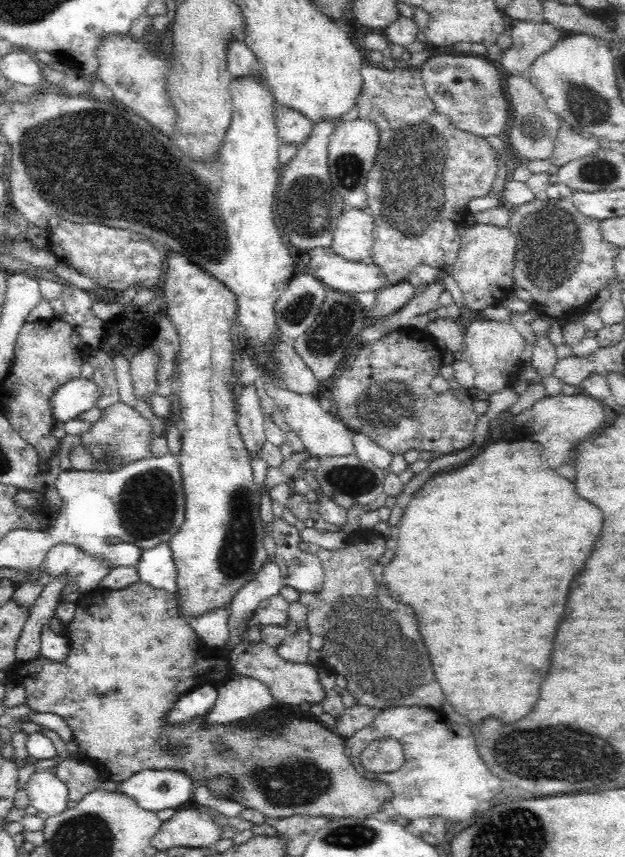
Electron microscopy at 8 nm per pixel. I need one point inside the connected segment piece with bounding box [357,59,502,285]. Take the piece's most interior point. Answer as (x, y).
(425, 173)

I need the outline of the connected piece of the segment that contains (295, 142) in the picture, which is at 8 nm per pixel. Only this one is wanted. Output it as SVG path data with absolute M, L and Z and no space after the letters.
M280 106L274 112L274 118L280 145L290 144L290 146L302 147L313 130L314 124L299 112L286 106Z

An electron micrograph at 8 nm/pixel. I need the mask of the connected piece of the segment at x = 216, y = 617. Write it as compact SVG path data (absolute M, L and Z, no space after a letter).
M220 603L201 613L184 615L188 623L200 633L204 643L210 647L224 648L225 642L231 637L228 626L230 608L231 605L228 603Z

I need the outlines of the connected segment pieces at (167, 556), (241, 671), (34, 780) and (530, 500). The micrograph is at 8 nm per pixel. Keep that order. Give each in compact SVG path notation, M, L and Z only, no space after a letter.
M169 541L143 550L142 561L138 562L136 569L140 580L178 595L178 571Z
M244 640L226 654L227 661L236 675L259 680L269 688L275 703L282 704L324 704L328 698L328 689L322 685L318 674L318 665L308 663L292 664L282 660L275 651L275 647L268 646L264 641L259 643Z
M55 772L34 773L25 784L29 802L42 813L50 816L62 814L66 810L67 788L56 779Z
M510 437L504 442L492 444L478 458L474 458L466 468L462 468L460 472L428 479L421 486L416 498L410 500L407 507L403 509L402 518L394 530L398 535L395 556L386 564L383 572L387 591L390 592L392 598L414 606L414 610L418 612L420 632L422 632L422 636L428 644L428 650L432 654L434 674L436 674L442 690L446 692L446 700L452 704L456 712L467 716L472 723L482 723L484 720L492 718L492 720L508 726L512 722L518 722L520 718L524 718L526 714L530 714L534 710L536 700L538 700L538 692L542 690L544 682L548 680L548 676L552 672L552 664L550 664L552 644L554 644L554 636L558 632L556 626L560 624L560 618L564 616L564 612L540 612L540 610L542 608L548 608L548 610L550 608L556 608L556 610L566 608L570 584L582 572L586 560L592 554L588 550L594 548L598 534L600 534L600 528L602 528L602 518L604 518L602 510L596 504L578 496L574 482L560 482L558 480L556 486L550 488L552 478L554 478L554 470L548 468L544 456L545 452L541 444L522 441L516 437Z

